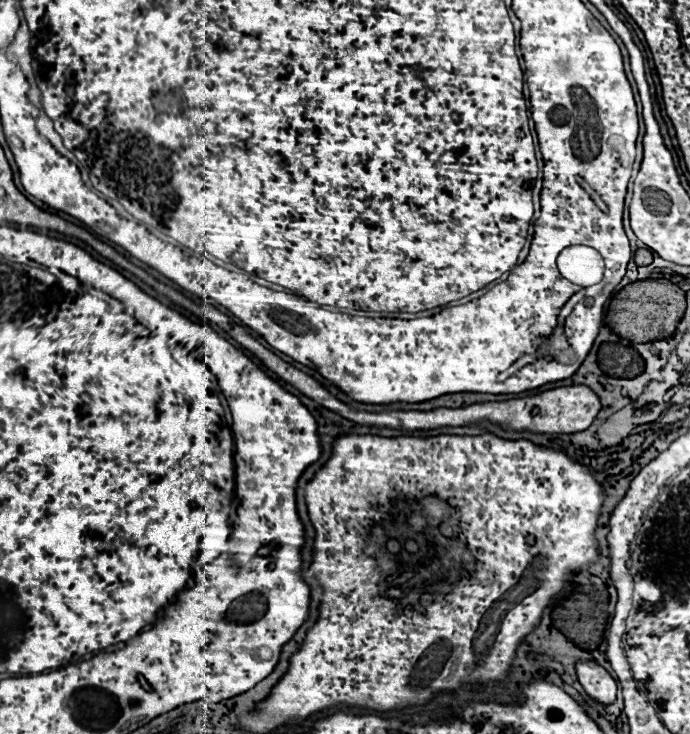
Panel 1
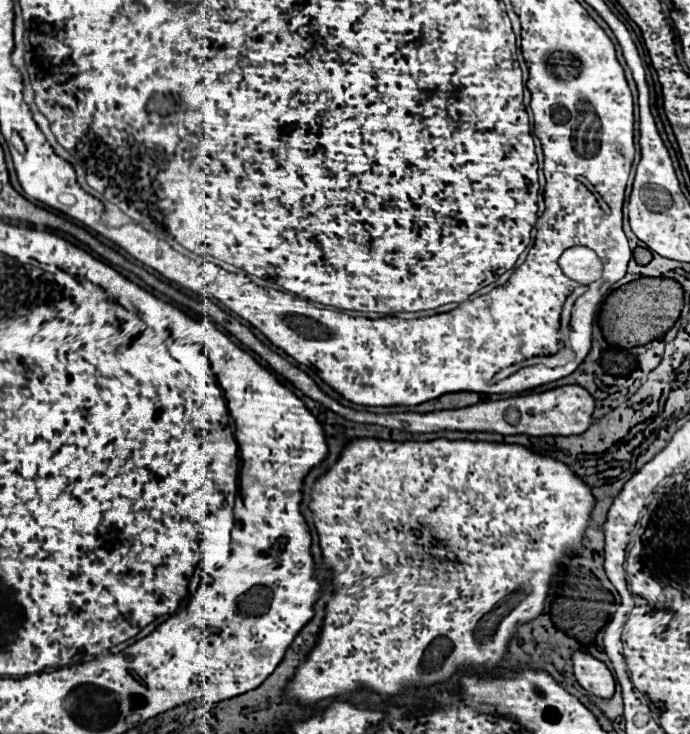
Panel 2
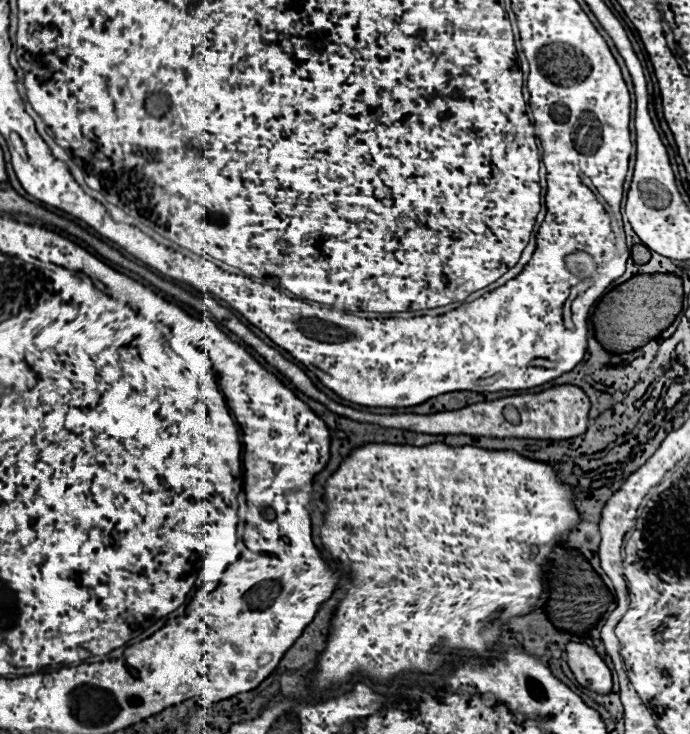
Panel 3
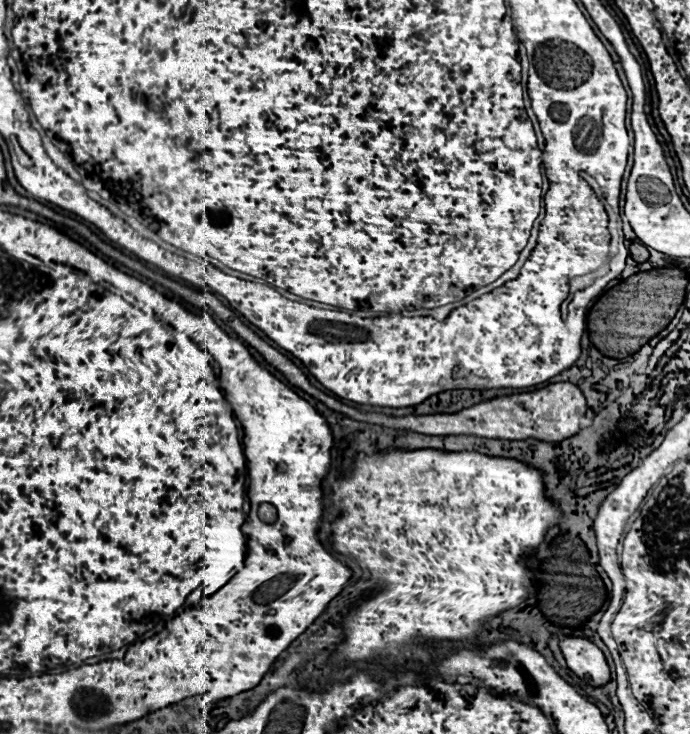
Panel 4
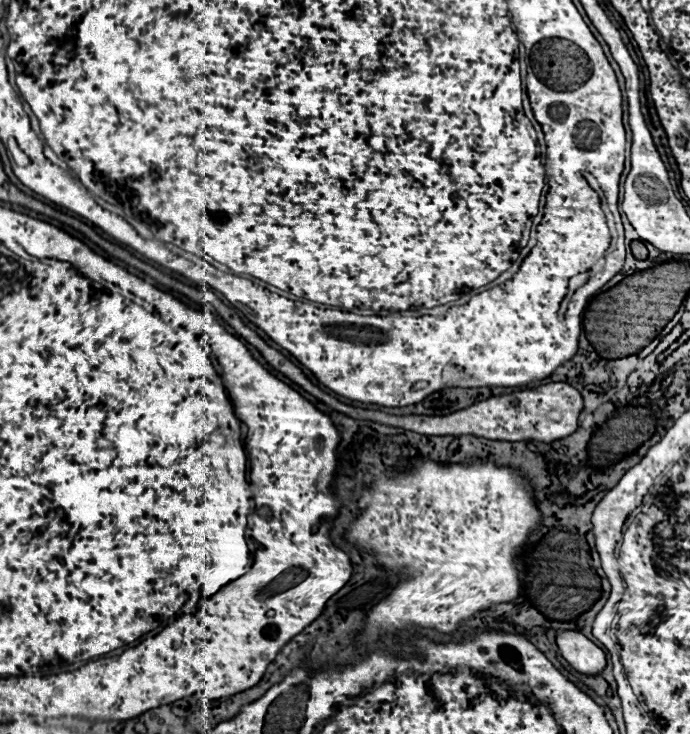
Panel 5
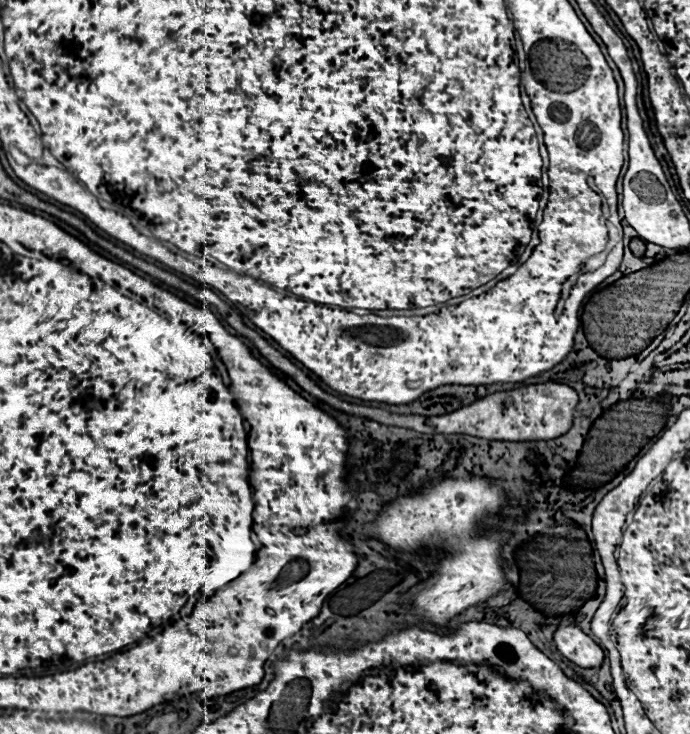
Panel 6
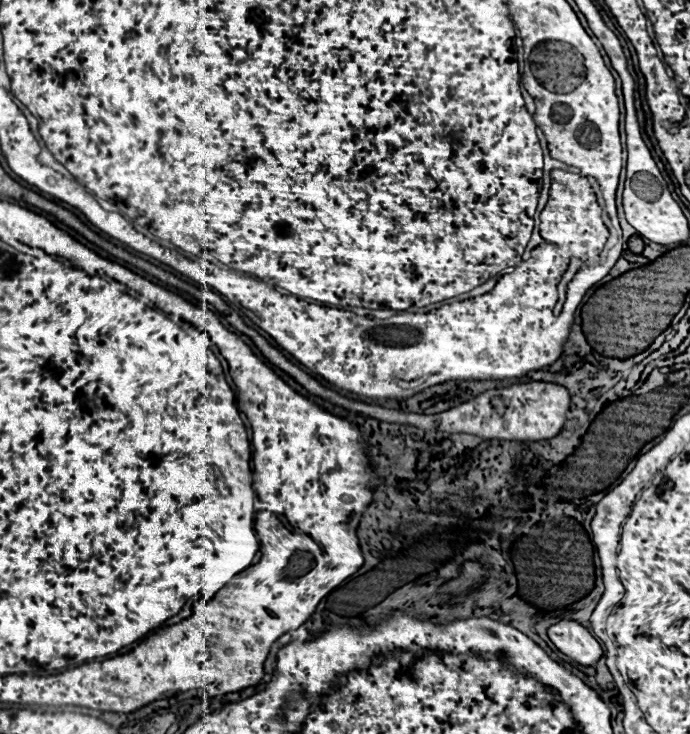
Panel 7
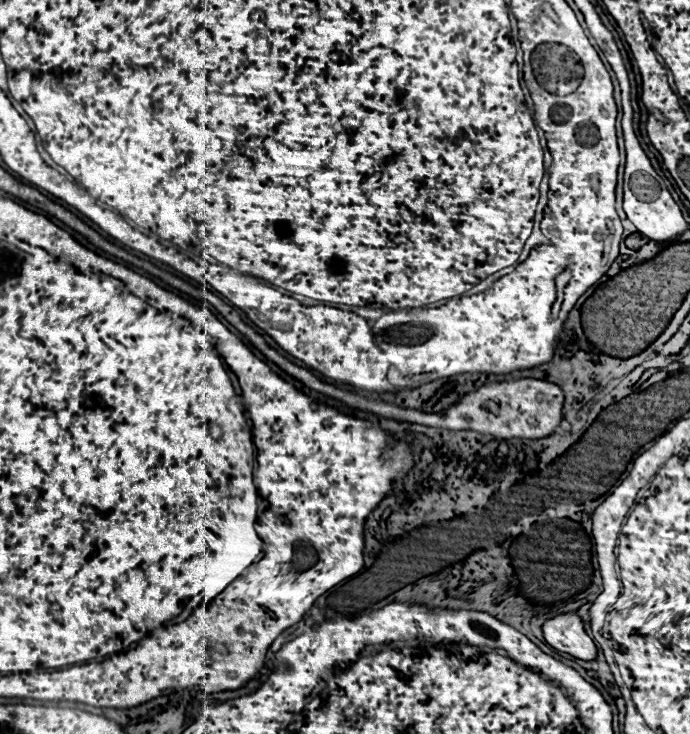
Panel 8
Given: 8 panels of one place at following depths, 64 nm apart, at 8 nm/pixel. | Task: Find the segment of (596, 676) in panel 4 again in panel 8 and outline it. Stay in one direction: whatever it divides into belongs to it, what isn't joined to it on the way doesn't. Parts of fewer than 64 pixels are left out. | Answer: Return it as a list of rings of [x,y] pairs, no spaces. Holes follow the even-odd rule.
[[[564,612],[546,620],[542,624],[542,634],[546,642],[560,652],[572,654],[574,658],[580,658],[580,660],[596,658],[594,640],[584,632],[582,620],[572,612]]]

